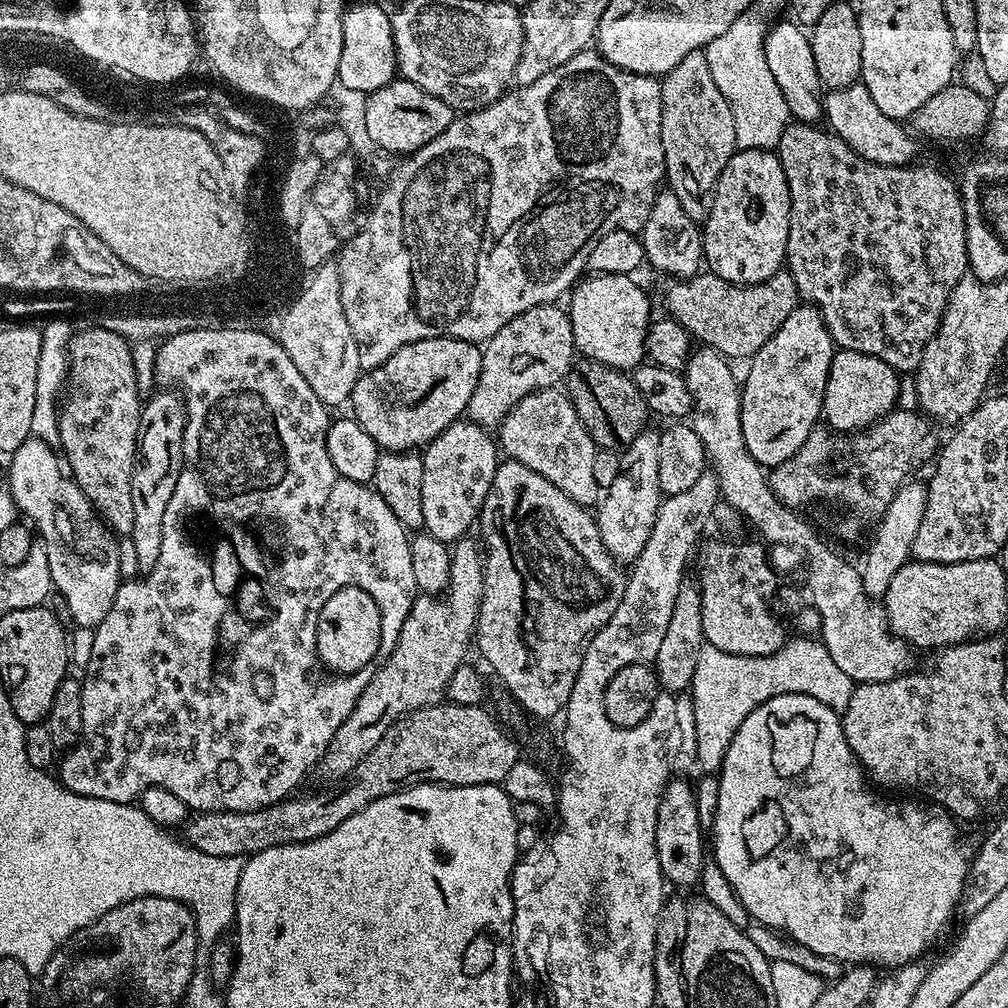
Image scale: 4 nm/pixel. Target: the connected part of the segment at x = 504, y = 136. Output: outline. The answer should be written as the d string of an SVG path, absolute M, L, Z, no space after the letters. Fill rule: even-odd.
M585 50L574 54L574 58L570 58L570 62L562 62L562 66L554 66L554 70L550 70L550 74L542 74L542 78L538 78L534 82L513 87L487 108L478 108L474 112L457 115L442 134L438 134L430 143L420 148L424 152L422 156L432 156L432 164L430 164L432 170L430 172L444 174L444 200L448 200L446 206L450 206L450 226L440 228L440 238L444 238L444 240L440 240L440 244L442 244L440 256L446 256L446 260L440 260L440 264L436 264L436 270L434 270L436 284L430 286L430 294L424 294L430 298L430 328L416 322L418 314L414 314L414 318L410 318L408 314L400 314L402 324L396 324L398 318L396 318L396 308L394 308L394 316L392 314L380 316L380 330L378 330L380 336L376 340L372 340L374 344L359 342L360 235L352 237L351 241L345 243L338 252L342 310L346 310L346 322L350 322L350 334L354 334L354 342L358 346L358 362L361 369L367 370L382 366L382 362L386 362L386 358L390 358L398 350L402 350L404 344L413 344L426 338L449 336L471 344L483 345L490 338L494 338L494 334L498 334L498 330L502 330L502 326L506 326L506 322L510 322L510 318L518 318L518 314L522 314L534 306L559 301L561 299L559 296L564 291L565 295L581 279L582 273L588 266L590 250L594 250L594 246L598 246L601 238L606 238L606 234L610 234L614 230L626 230L634 233L641 231L647 220L647 215L650 214L651 207L654 206L655 198L662 191L662 185L666 180L664 151L660 137L661 122L660 80L655 76L643 76L622 70L611 64L605 56L601 56L596 50ZM436 156L446 160L446 166L448 166L448 156L450 156L450 168L440 170L442 160L438 160Z

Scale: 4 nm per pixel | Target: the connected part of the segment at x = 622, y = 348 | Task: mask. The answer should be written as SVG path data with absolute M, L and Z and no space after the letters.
M605 272L588 274L570 292L572 308L569 307L567 313L572 320L572 333L577 353L581 357L602 362L608 370L631 370L645 363L646 360L644 343L654 313L647 294L632 279L633 277L628 274L606 274Z

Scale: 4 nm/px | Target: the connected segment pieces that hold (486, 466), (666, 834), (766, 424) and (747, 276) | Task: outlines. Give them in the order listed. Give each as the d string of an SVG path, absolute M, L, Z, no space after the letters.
M467 418L455 420L438 438L428 443L422 452L422 518L423 531L429 532L443 544L451 545L453 542L469 535L468 527L477 523L480 508L486 502L486 494L494 482L496 465L498 463L498 444L492 441L493 433L481 424L474 424Z
M673 778L669 780L668 785L664 788L664 793L660 796L660 805L656 811L658 818L656 849L665 881L672 883L673 880L680 888L694 887L695 889L700 883L700 875L706 861L706 855L704 855L706 832L699 824L698 809L695 805L695 787L684 780L687 779Z
M804 302L786 318L778 334L750 358L748 373L742 376L740 394L742 438L748 453L765 470L774 469L797 454L812 429L817 427L824 410L833 355L832 335L822 314Z
M762 149L738 150L726 162L726 170L716 183L716 193L710 206L710 214L702 222L703 259L716 276L731 284L756 284L782 268L788 254L790 230L790 190L786 174L775 151Z

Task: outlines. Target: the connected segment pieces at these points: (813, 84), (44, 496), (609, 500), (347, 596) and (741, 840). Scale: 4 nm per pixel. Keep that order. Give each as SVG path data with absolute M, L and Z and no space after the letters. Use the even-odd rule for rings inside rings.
M791 19L783 20L773 23L768 29L766 62L774 74L774 82L778 82L782 90L791 119L802 124L819 125L824 114L824 96L818 70L814 66L814 50L809 33Z
M29 438L22 442L22 446L11 453L6 488L11 503L15 507L17 504L34 525L48 555L50 579L53 585L58 586L58 592L64 595L73 622L92 630L109 619L116 602L116 593L122 587L122 577L118 570L118 540L111 531L105 530L104 521L95 515L52 516L55 492L63 486L64 476L66 480L65 465L61 457L57 453L56 457L52 452L53 445L44 440ZM67 551L72 552L72 557L64 560L68 556Z
M645 430L626 445L620 456L618 474L607 485L606 495L595 513L602 542L618 562L634 562L638 554L642 554L642 546L646 546L646 538L650 538L654 518L660 509L660 438L659 431Z
M343 587L323 606L323 615L318 625L318 654L321 665L331 673L339 669L366 666L379 650L379 615L374 598L357 587Z
M782 694L762 702L745 718L742 726L734 734L724 755L724 765L719 770L717 817L710 829L716 835L716 855L714 861L721 868L724 883L740 899L740 904L749 912L757 924L775 929L792 940L809 947L817 954L830 955L849 965L881 964L884 970L899 968L901 964L919 961L923 952L928 952L936 944L936 939L948 928L952 915L957 915L964 881L968 878L969 853L964 853L956 845L957 821L943 807L924 804L899 804L888 800L883 804L868 789L864 767L846 742L844 721L841 713L830 710L818 698L806 694Z

